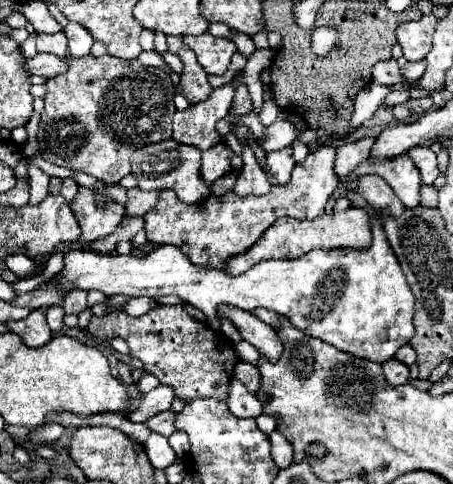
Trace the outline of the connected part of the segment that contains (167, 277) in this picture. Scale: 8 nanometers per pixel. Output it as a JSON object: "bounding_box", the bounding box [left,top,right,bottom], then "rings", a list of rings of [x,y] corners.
{"bounding_box":[55,216,413,362],"rings":[[[379,216],[371,218],[371,232],[373,232],[373,242],[365,250],[355,250],[355,248],[337,248],[337,250],[311,250],[305,256],[297,260],[267,260],[259,262],[253,268],[249,268],[241,276],[229,276],[223,270],[215,268],[205,268],[205,266],[195,266],[193,262],[187,262],[187,256],[175,248],[175,246],[157,246],[153,252],[149,252],[143,258],[131,256],[131,254],[99,254],[93,250],[71,250],[63,258],[63,270],[55,274],[57,282],[61,284],[63,290],[99,290],[107,296],[115,294],[127,294],[127,296],[147,296],[147,298],[159,298],[159,296],[181,296],[185,302],[191,306],[199,308],[205,312],[207,323],[214,330],[219,331],[221,321],[216,313],[219,304],[229,304],[237,306],[243,310],[253,310],[253,308],[267,308],[273,310],[289,322],[305,330],[309,336],[319,338],[343,352],[349,352],[359,358],[367,358],[373,362],[387,362],[395,356],[395,352],[405,346],[413,332],[413,292],[405,280],[405,274],[399,266],[399,260],[395,258],[385,232],[383,232],[383,220]]]}

